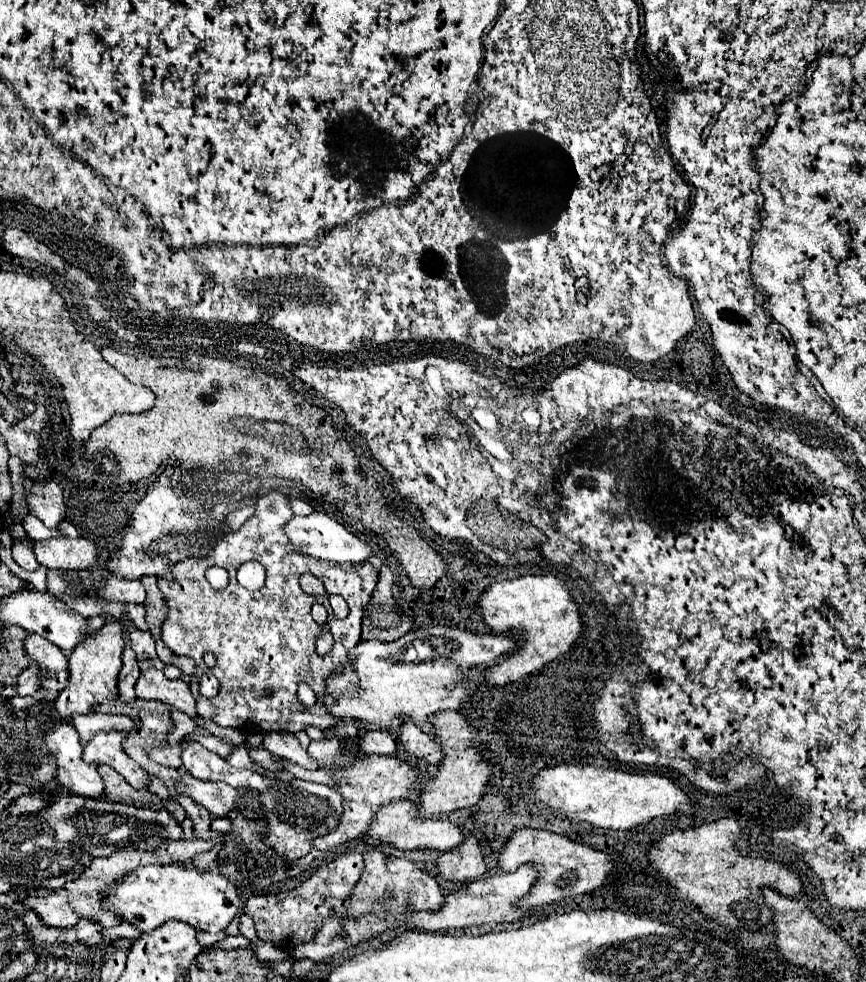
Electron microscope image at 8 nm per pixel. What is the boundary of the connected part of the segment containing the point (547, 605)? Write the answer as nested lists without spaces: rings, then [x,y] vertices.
[[[553,574],[523,576],[517,580],[493,584],[487,592],[483,592],[479,600],[479,612],[483,614],[485,622],[493,628],[495,634],[503,634],[505,630],[511,628],[523,628],[527,636],[525,646],[519,648],[519,652],[515,652],[501,664],[489,668],[487,672],[489,684],[499,686],[521,680],[523,676],[537,672],[541,666],[563,656],[575,646],[575,642],[583,636],[585,630],[577,600],[569,592],[565,580]]]

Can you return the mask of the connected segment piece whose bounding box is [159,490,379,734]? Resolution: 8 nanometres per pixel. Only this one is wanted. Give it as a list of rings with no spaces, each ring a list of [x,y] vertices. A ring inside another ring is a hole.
[[[271,490],[269,494],[261,496],[255,504],[255,514],[233,534],[227,534],[213,550],[211,554],[207,554],[203,560],[187,560],[181,562],[173,574],[177,580],[159,580],[159,588],[167,600],[167,608],[169,614],[163,622],[163,632],[161,638],[167,644],[167,648],[175,654],[183,654],[183,656],[191,656],[199,670],[201,670],[201,656],[205,652],[213,652],[217,656],[217,664],[215,668],[211,668],[211,672],[217,676],[221,688],[219,694],[211,700],[205,700],[199,694],[199,678],[201,672],[197,672],[191,678],[191,692],[197,700],[197,714],[201,718],[213,720],[219,726],[227,726],[227,728],[235,728],[243,734],[263,734],[263,732],[291,732],[297,734],[301,730],[307,730],[309,726],[315,726],[319,730],[329,730],[333,728],[339,718],[331,716],[327,712],[327,704],[323,704],[323,696],[325,696],[325,684],[327,684],[327,676],[341,672],[347,664],[347,656],[351,652],[351,648],[355,648],[361,642],[361,620],[363,620],[363,610],[365,604],[369,602],[373,590],[377,588],[379,582],[379,570],[369,564],[335,564],[335,562],[327,562],[327,560],[315,560],[313,556],[303,556],[301,552],[295,552],[291,548],[291,542],[287,540],[287,534],[283,532],[283,524],[287,524],[287,520],[291,520],[293,510],[289,506],[289,496],[285,496],[283,492],[275,492]],[[245,562],[259,562],[265,566],[267,570],[267,578],[265,578],[265,586],[257,592],[251,592],[247,588],[243,588],[237,580],[235,580],[235,572],[241,564]],[[209,566],[221,566],[229,572],[229,584],[223,590],[215,590],[207,578],[205,578],[205,570]],[[311,572],[313,576],[317,576],[319,580],[323,580],[325,590],[329,594],[339,594],[347,600],[349,604],[349,616],[345,620],[335,618],[329,600],[323,596],[307,596],[301,588],[299,588],[299,576]],[[315,602],[321,602],[327,612],[329,612],[329,634],[333,636],[335,644],[331,654],[327,654],[325,658],[317,656],[315,652],[315,640],[327,632],[327,626],[317,626],[315,620],[311,618],[311,606]],[[305,680],[317,694],[317,706],[315,708],[305,708],[299,704],[297,700],[297,684]]]

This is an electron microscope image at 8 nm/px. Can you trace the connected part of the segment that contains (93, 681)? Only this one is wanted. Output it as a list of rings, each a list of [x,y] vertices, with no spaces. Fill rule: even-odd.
[[[109,622],[87,638],[79,648],[69,654],[69,686],[59,692],[55,700],[57,712],[71,720],[71,712],[87,714],[97,708],[103,700],[117,700],[117,676],[121,670],[121,652],[123,652],[123,628],[119,622]]]

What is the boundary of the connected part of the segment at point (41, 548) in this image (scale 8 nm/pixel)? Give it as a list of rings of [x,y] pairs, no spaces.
[[[67,536],[51,538],[43,542],[33,542],[37,560],[45,568],[59,568],[59,570],[91,570],[97,562],[97,546],[93,540],[77,538],[71,540]]]

